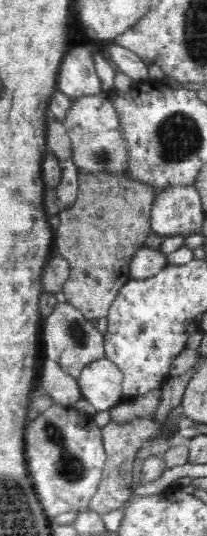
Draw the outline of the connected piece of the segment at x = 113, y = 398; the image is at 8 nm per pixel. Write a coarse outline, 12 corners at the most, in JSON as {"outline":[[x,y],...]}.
{"outline":[[104,357],[88,363],[77,382],[97,412],[124,399],[119,367]]}

